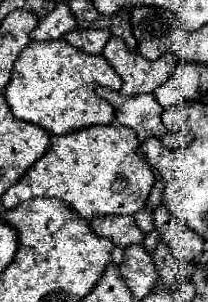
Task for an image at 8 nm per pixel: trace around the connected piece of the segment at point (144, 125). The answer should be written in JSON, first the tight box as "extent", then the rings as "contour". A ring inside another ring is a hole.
{"extent":[95,87,177,143],"contour":[[[97,87],[95,91],[115,109],[115,123],[133,129],[139,141],[145,141],[147,137],[155,137],[163,143],[171,139],[177,141],[177,137],[171,137],[167,133],[161,121],[161,107],[157,105],[151,93],[137,95],[137,97],[125,97],[119,91],[105,89],[105,87]]]}

